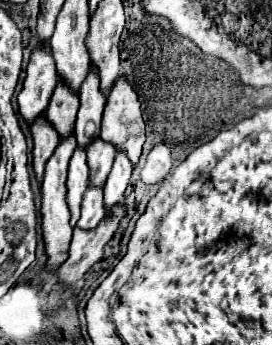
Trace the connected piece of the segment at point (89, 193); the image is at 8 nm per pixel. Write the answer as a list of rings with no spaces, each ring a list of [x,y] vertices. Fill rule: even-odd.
[[[88,188],[82,202],[82,216],[78,220],[78,228],[90,230],[100,224],[104,218],[104,204],[102,204],[102,188]]]

